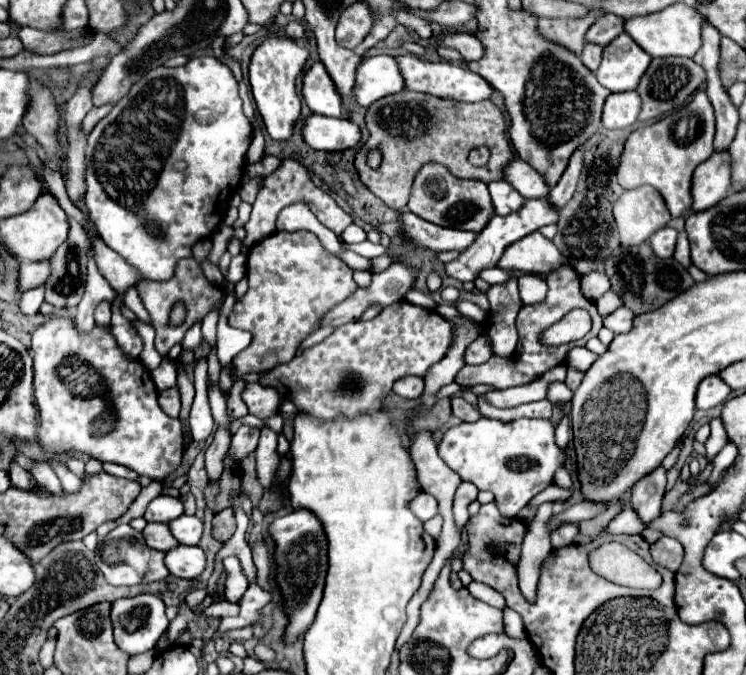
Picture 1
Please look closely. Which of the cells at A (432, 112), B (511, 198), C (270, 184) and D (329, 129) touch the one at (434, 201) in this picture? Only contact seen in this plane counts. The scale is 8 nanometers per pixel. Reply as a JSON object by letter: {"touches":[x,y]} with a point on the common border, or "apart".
{"A":{"touches":[447,170]},"B":{"touches":[490,198]},"C":"apart","D":"apart"}

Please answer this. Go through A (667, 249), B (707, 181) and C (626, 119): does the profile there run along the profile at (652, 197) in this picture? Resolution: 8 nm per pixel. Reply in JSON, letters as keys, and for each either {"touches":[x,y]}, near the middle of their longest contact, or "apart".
{"A":{"touches":[656,230]},"B":"apart","C":"apart"}

